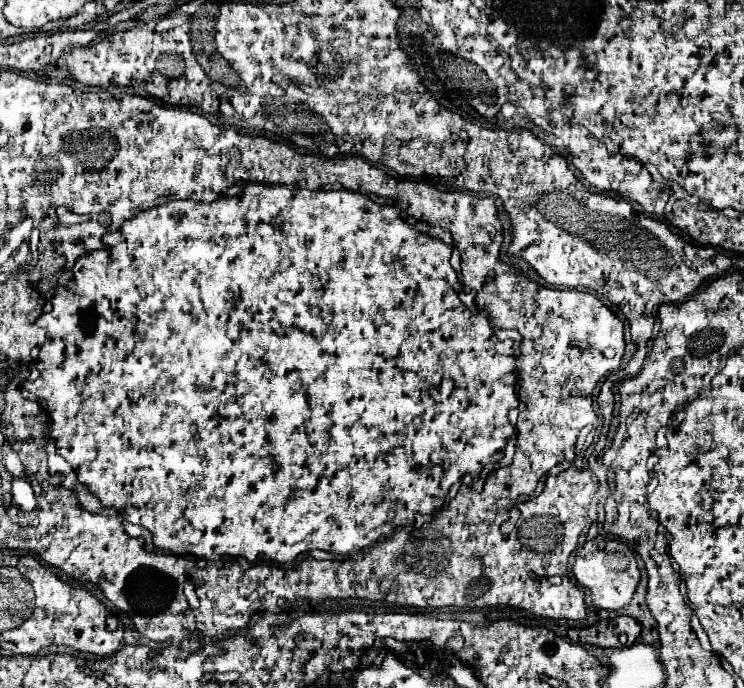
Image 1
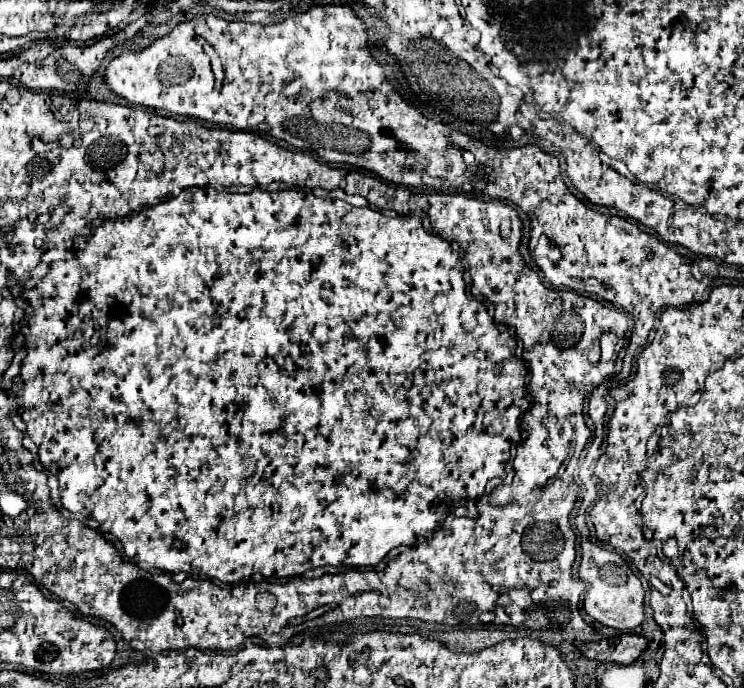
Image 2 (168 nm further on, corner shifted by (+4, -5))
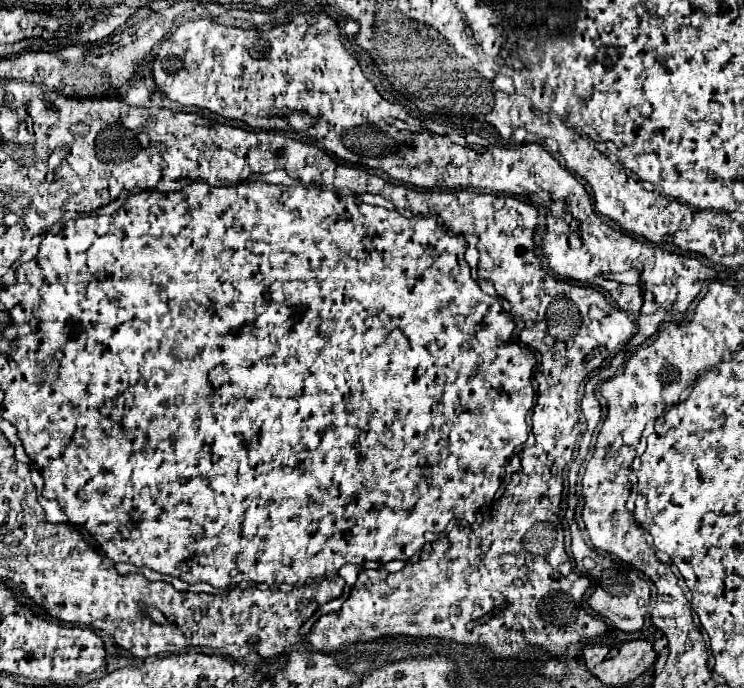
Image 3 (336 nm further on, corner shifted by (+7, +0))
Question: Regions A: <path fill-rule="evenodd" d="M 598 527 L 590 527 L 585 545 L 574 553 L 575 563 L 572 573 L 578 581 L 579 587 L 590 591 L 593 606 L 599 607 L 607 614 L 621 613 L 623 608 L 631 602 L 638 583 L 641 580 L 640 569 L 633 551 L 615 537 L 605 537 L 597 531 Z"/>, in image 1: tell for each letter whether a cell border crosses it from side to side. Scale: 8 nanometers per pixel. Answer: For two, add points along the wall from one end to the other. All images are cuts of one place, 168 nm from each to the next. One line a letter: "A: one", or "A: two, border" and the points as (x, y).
A: one

